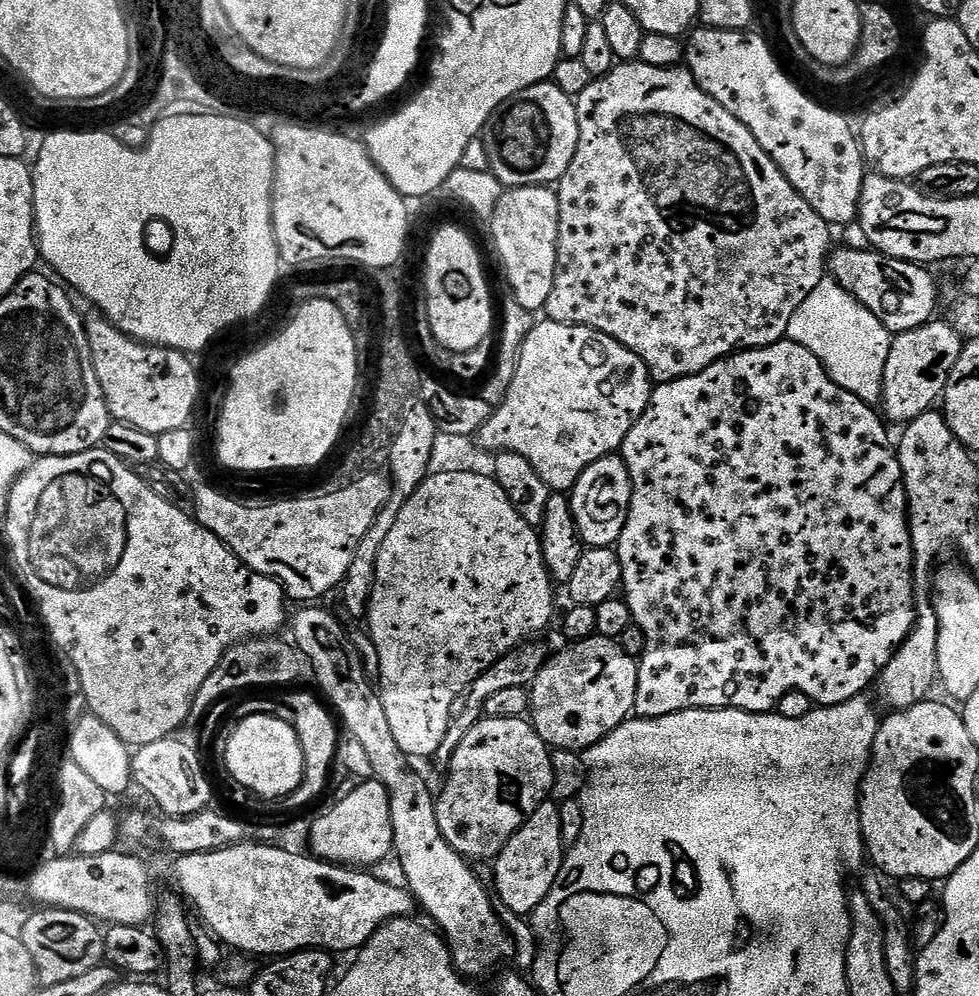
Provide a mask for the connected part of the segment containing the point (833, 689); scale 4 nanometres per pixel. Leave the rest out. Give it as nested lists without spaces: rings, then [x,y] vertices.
[[[787,338],[765,348],[741,350],[733,355],[725,356],[723,360],[714,362],[709,368],[698,374],[677,376],[670,382],[656,384],[653,387],[646,410],[636,419],[630,434],[626,434],[622,449],[624,461],[632,478],[632,505],[628,521],[618,541],[621,576],[623,578],[622,592],[626,597],[628,609],[632,612],[633,621],[638,626],[642,626],[646,634],[645,650],[638,660],[640,669],[638,670],[638,690],[636,691],[636,707],[634,709],[637,717],[649,720],[691,708],[737,708],[743,712],[772,712],[779,705],[780,699],[788,692],[806,694],[816,706],[845,704],[847,700],[861,695],[867,684],[875,685],[877,683],[880,671],[888,665],[890,658],[896,653],[896,649],[912,633],[918,615],[916,584],[912,581],[914,553],[908,514],[908,495],[904,489],[904,475],[902,474],[900,457],[894,447],[893,437],[892,440],[888,437],[887,426],[889,427],[882,419],[881,413],[873,405],[854,394],[850,394],[850,390],[846,390],[832,381],[830,374],[824,369],[824,364],[813,352],[806,350],[806,346],[795,344]]]

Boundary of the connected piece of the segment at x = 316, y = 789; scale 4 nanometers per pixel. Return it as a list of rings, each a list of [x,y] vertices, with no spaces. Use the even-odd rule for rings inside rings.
[[[292,692],[284,700],[284,708],[289,712],[287,715],[290,717],[290,723],[296,729],[304,751],[304,781],[291,796],[281,796],[278,801],[279,807],[294,812],[290,814],[299,813],[299,808],[314,803],[323,794],[324,787],[328,784],[328,775],[332,772],[332,763],[335,765],[338,760],[342,732],[338,727],[337,717],[330,711],[329,705],[319,695],[316,696],[311,696],[308,692]]]

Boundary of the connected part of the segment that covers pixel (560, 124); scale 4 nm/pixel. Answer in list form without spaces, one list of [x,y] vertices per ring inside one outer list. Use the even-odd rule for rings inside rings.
[[[545,82],[535,84],[526,90],[522,90],[518,94],[514,94],[514,98],[510,98],[500,107],[499,110],[488,120],[488,127],[482,133],[484,141],[484,149],[488,152],[488,167],[505,189],[509,188],[525,188],[531,184],[543,184],[545,186],[555,185],[566,174],[566,170],[570,166],[570,162],[574,162],[574,150],[578,150],[578,114],[576,113],[576,101],[573,97],[568,96],[562,91],[555,82]]]

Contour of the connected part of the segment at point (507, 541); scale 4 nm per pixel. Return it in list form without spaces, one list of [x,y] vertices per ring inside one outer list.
[[[472,473],[427,475],[414,490],[413,496],[402,506],[401,512],[397,516],[397,522],[382,543],[377,558],[376,581],[373,582],[368,608],[372,644],[376,647],[377,658],[380,659],[378,684],[382,689],[387,717],[390,718],[390,728],[394,730],[398,744],[402,746],[402,750],[409,758],[435,757],[438,746],[442,746],[442,738],[446,738],[446,730],[452,721],[454,709],[461,697],[471,688],[472,683],[486,669],[497,664],[508,653],[513,652],[519,644],[525,643],[531,637],[528,636],[531,632],[540,632],[551,622],[552,615],[556,612],[556,596],[552,593],[552,584],[554,585],[554,577],[548,567],[548,561],[544,558],[544,547],[540,544],[540,532],[513,506],[506,490],[495,478]]]

